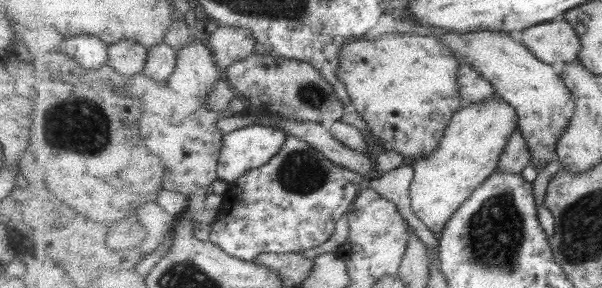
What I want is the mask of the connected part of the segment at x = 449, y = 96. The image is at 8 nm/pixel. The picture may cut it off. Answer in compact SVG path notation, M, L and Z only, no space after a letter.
M396 30L376 39L366 35L353 37L341 47L339 60L341 62L336 71L339 81L345 84L351 104L365 119L384 150L396 151L413 158L431 155L437 150L453 116L462 106L462 93L459 87L461 64L455 52L441 38L403 34Z

